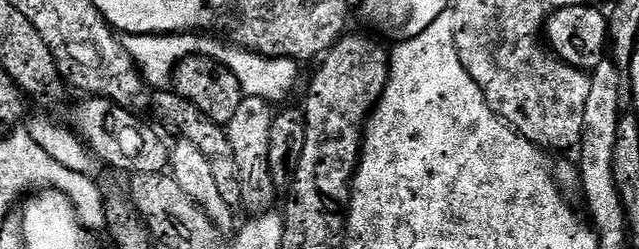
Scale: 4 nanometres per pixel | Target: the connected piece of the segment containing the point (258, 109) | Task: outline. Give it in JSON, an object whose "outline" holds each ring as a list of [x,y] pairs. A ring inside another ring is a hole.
{"outline":[[[243,97],[242,103],[232,115],[232,120],[224,124],[226,144],[234,159],[234,169],[240,180],[242,206],[254,210],[250,212],[269,211],[276,193],[272,168],[268,160],[268,144],[275,113],[275,107],[265,98]]]}

